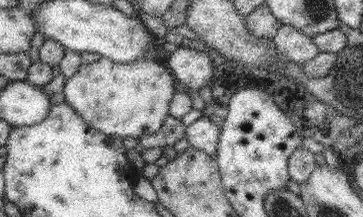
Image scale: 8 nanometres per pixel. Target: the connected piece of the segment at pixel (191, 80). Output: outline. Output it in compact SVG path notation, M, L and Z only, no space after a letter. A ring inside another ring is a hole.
M179 47L168 58L168 70L180 88L194 88L199 91L212 82L214 62L207 50Z

